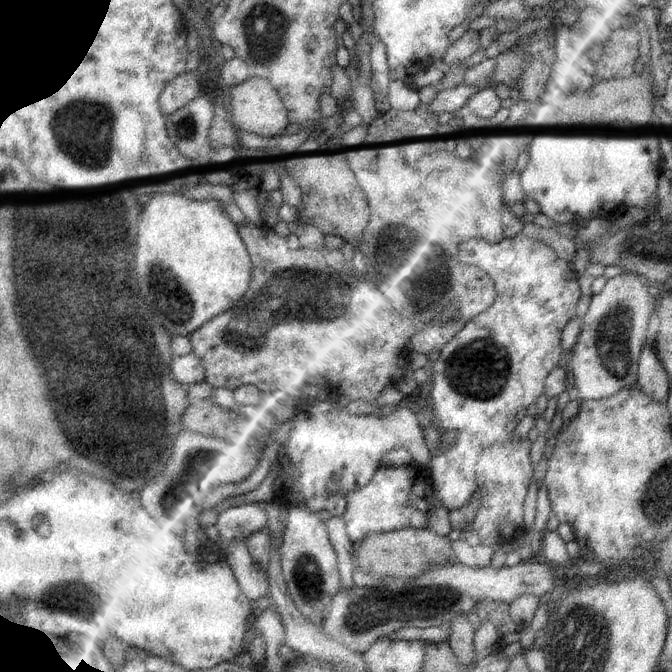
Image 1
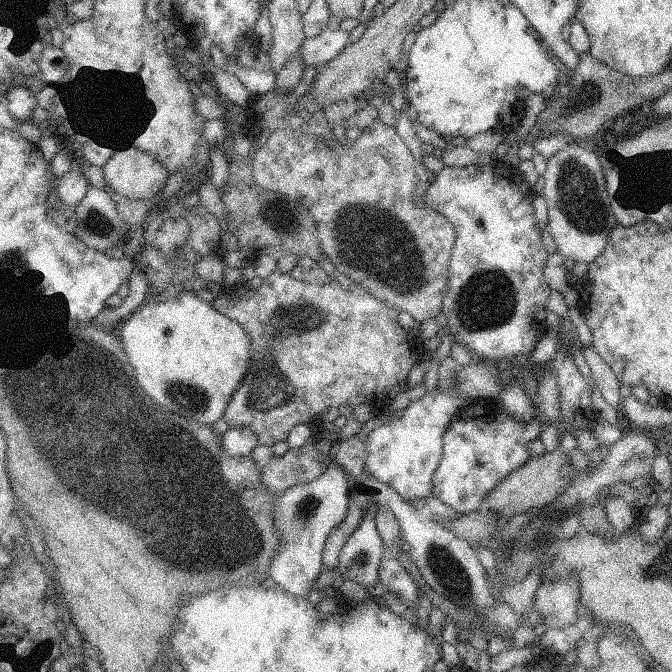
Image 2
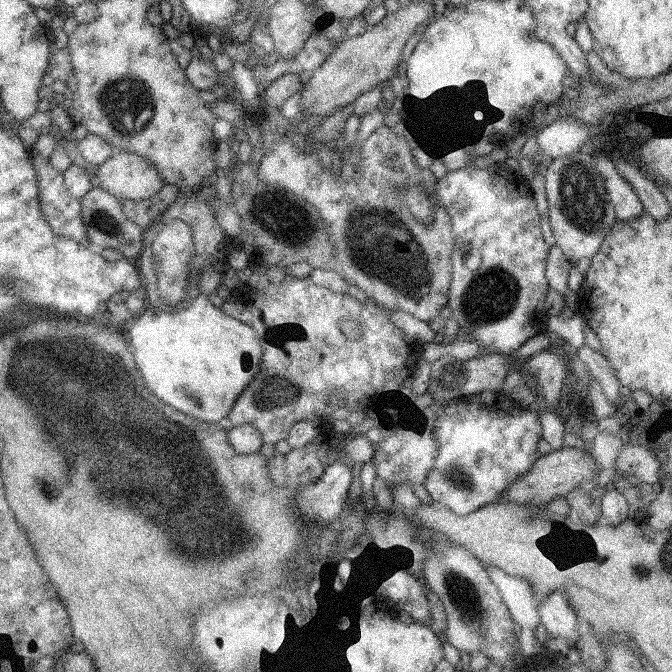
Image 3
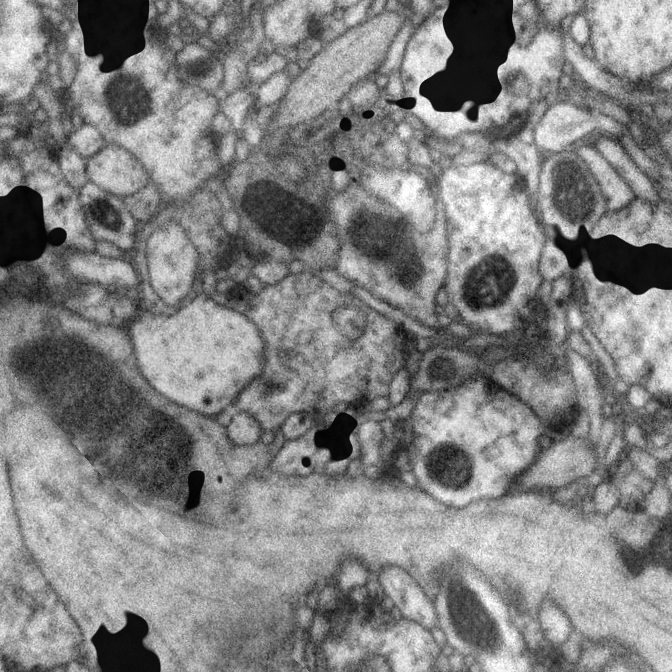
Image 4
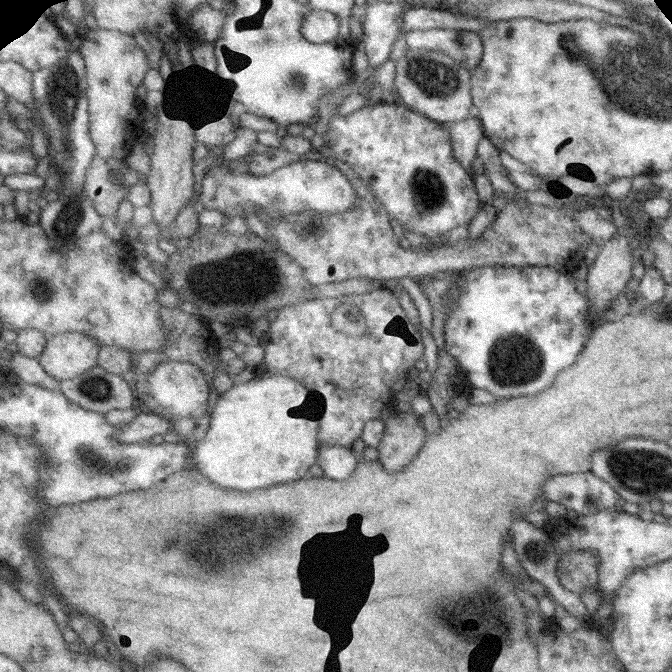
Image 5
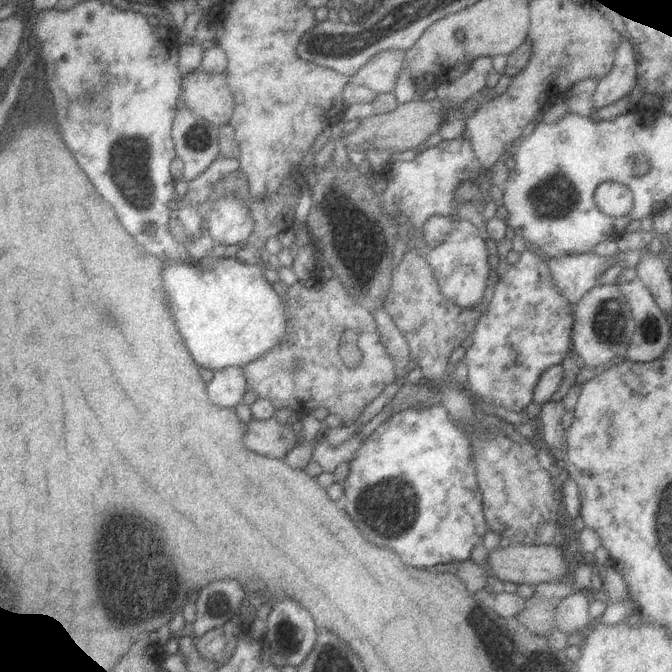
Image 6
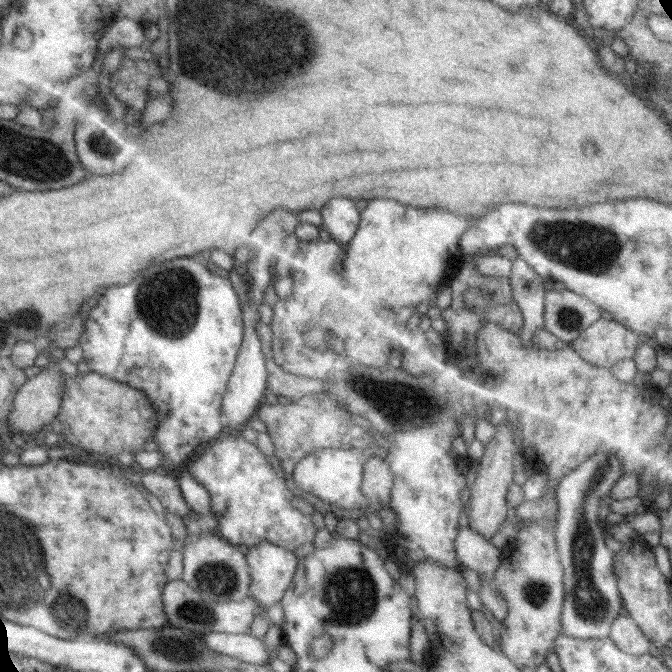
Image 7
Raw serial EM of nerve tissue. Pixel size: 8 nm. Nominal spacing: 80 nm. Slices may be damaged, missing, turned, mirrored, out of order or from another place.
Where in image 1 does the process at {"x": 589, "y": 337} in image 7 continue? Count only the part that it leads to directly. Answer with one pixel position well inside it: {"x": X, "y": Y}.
{"x": 255, "y": 107}

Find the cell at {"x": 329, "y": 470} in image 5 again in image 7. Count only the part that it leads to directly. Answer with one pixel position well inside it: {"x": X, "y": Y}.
{"x": 340, "y": 218}

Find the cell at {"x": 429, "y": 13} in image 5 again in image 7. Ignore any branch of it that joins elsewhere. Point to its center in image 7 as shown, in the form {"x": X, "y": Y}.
{"x": 246, "y": 647}

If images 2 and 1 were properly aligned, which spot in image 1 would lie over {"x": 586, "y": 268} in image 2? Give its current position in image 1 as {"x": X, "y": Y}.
{"x": 586, "y": 400}

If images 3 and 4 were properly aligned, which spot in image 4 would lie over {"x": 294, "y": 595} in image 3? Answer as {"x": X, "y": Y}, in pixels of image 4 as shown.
{"x": 287, "y": 588}

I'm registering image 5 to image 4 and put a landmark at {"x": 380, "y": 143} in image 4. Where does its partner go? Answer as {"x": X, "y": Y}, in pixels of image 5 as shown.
{"x": 255, "y": 161}

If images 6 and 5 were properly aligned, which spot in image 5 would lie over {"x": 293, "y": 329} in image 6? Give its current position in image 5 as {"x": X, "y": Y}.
{"x": 312, "y": 373}

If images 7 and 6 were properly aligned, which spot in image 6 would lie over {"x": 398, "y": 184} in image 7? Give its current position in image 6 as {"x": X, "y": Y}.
{"x": 173, "y": 355}

